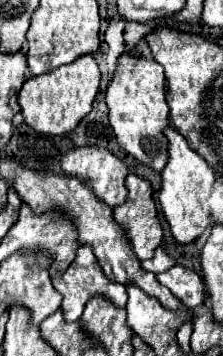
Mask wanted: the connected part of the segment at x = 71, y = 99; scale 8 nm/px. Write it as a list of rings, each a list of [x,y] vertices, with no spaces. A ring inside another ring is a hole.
[[[92,55],[76,59],[72,65],[62,65],[40,77],[28,77],[18,93],[18,105],[22,109],[26,125],[44,135],[64,135],[78,127],[78,123],[90,113],[94,95],[98,93],[100,71]]]

